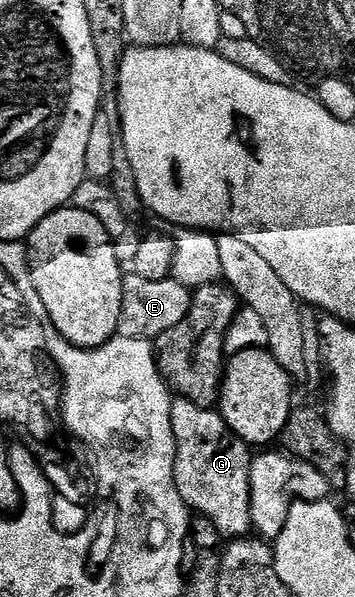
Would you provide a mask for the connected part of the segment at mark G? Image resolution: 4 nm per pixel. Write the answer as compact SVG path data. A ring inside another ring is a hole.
M177 396L170 407L170 422L176 440L174 479L180 498L193 514L206 517L218 527L221 538L239 539L253 532L250 513L250 471L253 454L249 445L224 422L215 408L198 407Z

